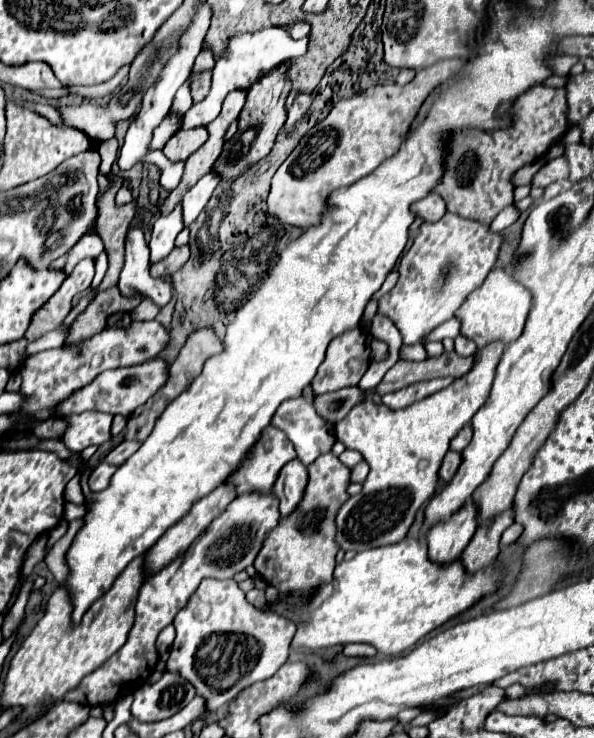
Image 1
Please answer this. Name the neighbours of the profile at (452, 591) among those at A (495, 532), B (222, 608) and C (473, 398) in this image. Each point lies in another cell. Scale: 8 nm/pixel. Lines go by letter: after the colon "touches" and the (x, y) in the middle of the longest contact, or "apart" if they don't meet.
A: touches (478, 569)
B: touches (289, 619)
C: touches (379, 546)

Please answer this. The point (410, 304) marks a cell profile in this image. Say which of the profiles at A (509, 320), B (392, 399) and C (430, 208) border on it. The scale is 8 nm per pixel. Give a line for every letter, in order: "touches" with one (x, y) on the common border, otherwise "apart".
A: touches (472, 291)
B: apart
C: touches (437, 220)

